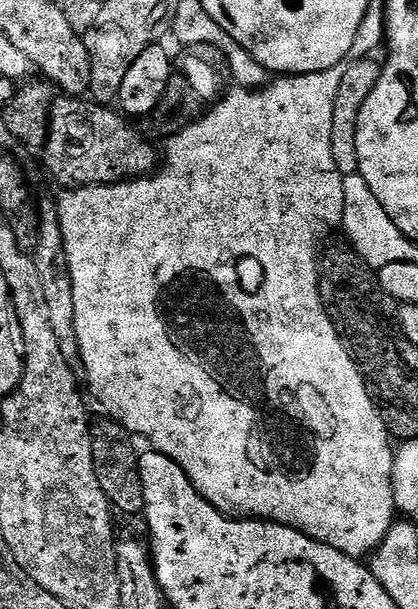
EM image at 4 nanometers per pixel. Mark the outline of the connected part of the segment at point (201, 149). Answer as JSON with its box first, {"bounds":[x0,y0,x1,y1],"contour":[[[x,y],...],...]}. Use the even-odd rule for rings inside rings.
{"bounds":[57,66,397,560],"contour":[[[337,66],[321,73],[305,73],[304,75],[284,75],[275,77],[266,85],[258,89],[231,89],[224,94],[223,98],[216,102],[196,123],[190,123],[182,131],[176,131],[166,140],[167,148],[161,151],[161,166],[154,173],[140,177],[138,179],[128,179],[126,183],[110,183],[107,187],[76,187],[62,192],[63,196],[57,199],[59,209],[59,220],[61,221],[61,233],[65,241],[65,257],[69,261],[69,269],[73,277],[73,313],[75,314],[75,328],[77,329],[77,341],[81,349],[81,357],[85,365],[87,374],[86,386],[91,386],[91,391],[95,394],[95,399],[104,407],[106,414],[120,423],[132,436],[140,435],[143,439],[148,439],[150,446],[169,457],[189,477],[189,481],[210,501],[216,509],[224,515],[232,517],[242,517],[244,519],[265,519],[268,523],[280,523],[286,527],[297,529],[305,533],[313,541],[329,545],[349,557],[362,560],[370,556],[371,552],[379,547],[385,533],[389,531],[392,523],[396,522],[397,512],[395,509],[395,498],[391,489],[392,465],[395,463],[395,451],[393,450],[393,436],[387,430],[385,421],[380,417],[379,411],[375,408],[375,403],[367,391],[365,381],[361,377],[359,367],[351,358],[350,351],[345,346],[342,335],[337,333],[333,321],[327,316],[327,306],[322,303],[322,295],[319,292],[319,265],[317,260],[321,255],[319,238],[323,235],[327,223],[339,225],[344,212],[344,190],[342,189],[343,176],[333,165],[333,145],[331,144],[331,134],[333,133],[333,101],[337,97],[337,88],[341,85],[343,67]],[[239,259],[252,259],[257,266],[263,270],[263,284],[255,292],[246,291],[239,284],[239,271],[235,266]]]}

